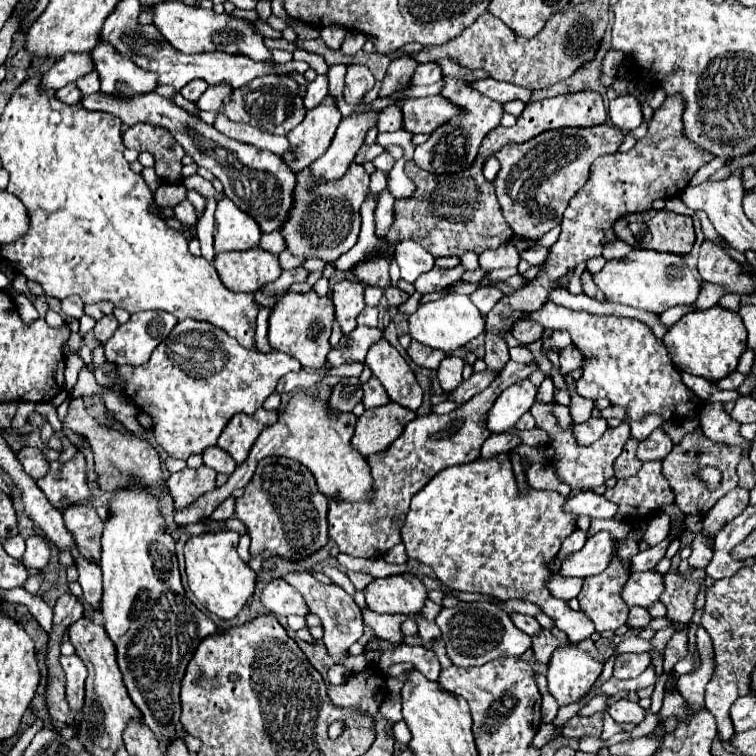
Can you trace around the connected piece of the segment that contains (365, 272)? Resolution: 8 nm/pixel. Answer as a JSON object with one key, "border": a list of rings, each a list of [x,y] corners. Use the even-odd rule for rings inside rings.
{"border":[[[372,258],[368,262],[362,262],[354,268],[354,276],[368,284],[368,286],[378,286],[378,288],[388,288],[390,286],[390,276],[388,276],[388,258]]]}

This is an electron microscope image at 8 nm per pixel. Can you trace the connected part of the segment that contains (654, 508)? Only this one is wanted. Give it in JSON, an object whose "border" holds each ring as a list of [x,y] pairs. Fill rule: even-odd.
{"border":[[[662,460],[644,462],[642,468],[640,468],[640,472],[636,476],[618,480],[614,488],[608,488],[604,492],[604,498],[608,498],[610,502],[614,502],[618,506],[616,520],[634,522],[634,524],[642,524],[642,522],[650,520],[650,518],[654,518],[658,512],[662,512],[664,506],[674,504],[674,492],[668,486],[668,480],[662,474]]]}

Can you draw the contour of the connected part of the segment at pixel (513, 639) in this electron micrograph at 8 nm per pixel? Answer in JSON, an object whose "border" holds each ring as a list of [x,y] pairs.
{"border":[[[458,602],[454,608],[442,608],[434,620],[446,642],[446,656],[456,666],[480,666],[502,656],[522,656],[530,648],[530,636],[518,630],[508,614],[490,602]]]}

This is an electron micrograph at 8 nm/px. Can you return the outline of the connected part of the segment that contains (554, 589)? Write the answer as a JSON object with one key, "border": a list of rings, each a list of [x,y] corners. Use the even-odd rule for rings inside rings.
{"border":[[[552,574],[550,580],[546,582],[546,588],[554,598],[570,600],[570,598],[576,598],[576,594],[580,592],[582,582],[584,578],[580,580],[580,578],[564,578],[562,574]]]}

